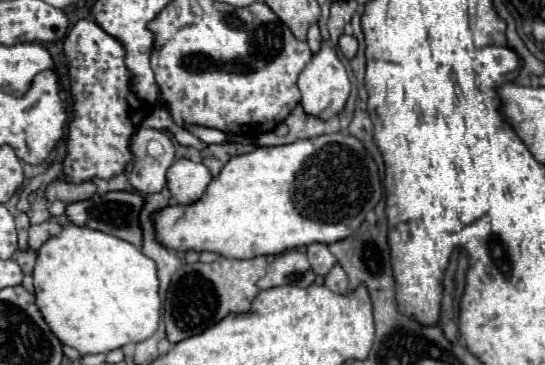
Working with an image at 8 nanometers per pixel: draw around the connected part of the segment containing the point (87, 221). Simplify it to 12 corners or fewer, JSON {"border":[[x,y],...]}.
{"border":[[127,191],[69,203],[73,225],[141,247],[143,195]]}

